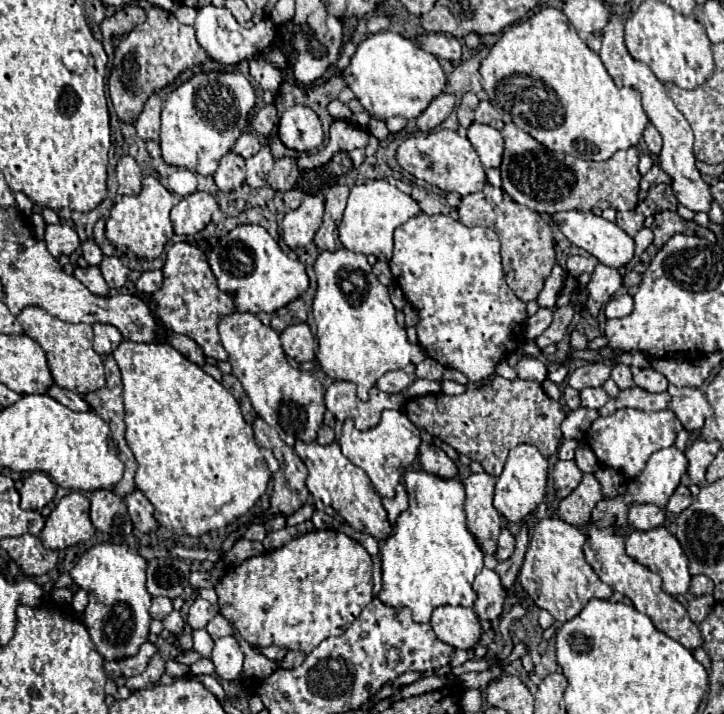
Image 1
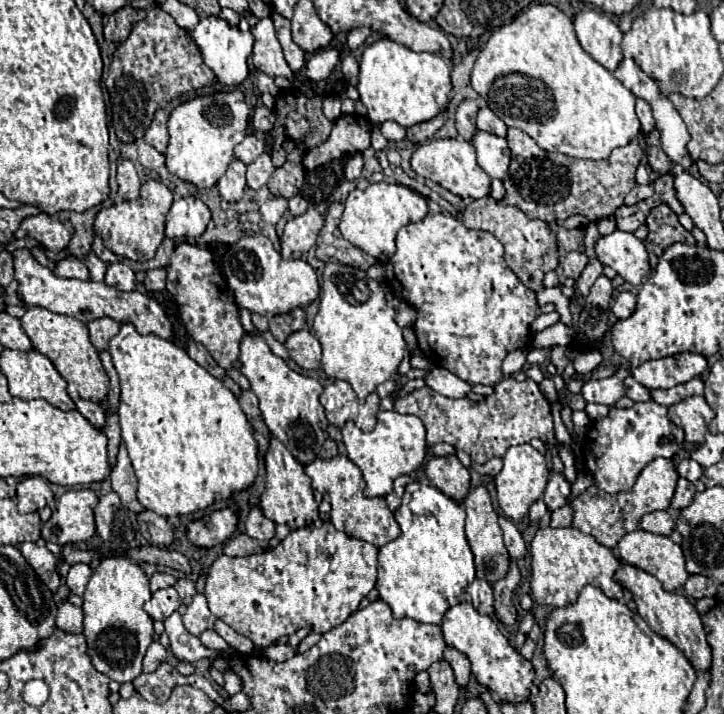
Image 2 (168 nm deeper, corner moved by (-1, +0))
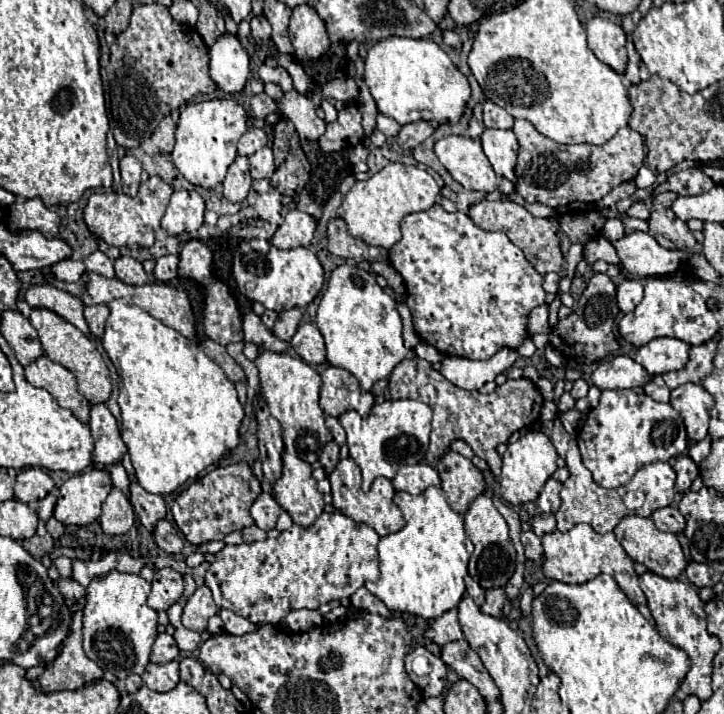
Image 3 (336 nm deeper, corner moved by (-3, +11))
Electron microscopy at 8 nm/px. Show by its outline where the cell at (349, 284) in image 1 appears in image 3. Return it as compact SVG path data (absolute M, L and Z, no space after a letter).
M343 263L331 271L315 323L325 337L327 361L351 371L363 391L369 391L375 381L389 377L393 367L407 357L395 299L377 285L371 271L363 271L355 265Z

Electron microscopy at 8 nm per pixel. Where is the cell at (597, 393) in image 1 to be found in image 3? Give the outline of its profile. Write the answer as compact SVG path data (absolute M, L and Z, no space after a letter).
M615 355L603 361L591 375L591 383L599 389L633 389L641 387L643 381L651 377L639 363L631 357Z

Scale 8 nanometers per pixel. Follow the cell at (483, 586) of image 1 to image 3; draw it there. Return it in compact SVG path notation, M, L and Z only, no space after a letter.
M469 575L465 577L465 585L467 585L467 593L475 597L475 603L481 607L485 603L485 589L477 581L473 581Z

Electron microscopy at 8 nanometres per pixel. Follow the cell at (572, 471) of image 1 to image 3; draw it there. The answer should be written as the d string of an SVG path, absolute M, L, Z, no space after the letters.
M549 477L547 483L545 483L545 487L543 487L543 491L541 491L541 495L539 495L535 501L531 501L531 503L525 505L527 513L529 513L529 515L555 513L555 511L559 509L559 505L561 505L561 497L559 497L561 487L563 487L561 481Z

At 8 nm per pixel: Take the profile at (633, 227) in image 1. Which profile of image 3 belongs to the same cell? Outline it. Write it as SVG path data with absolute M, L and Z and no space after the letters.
M651 199L633 203L633 205L629 207L627 215L629 215L629 217L637 217L637 219L649 219L649 211L651 211Z

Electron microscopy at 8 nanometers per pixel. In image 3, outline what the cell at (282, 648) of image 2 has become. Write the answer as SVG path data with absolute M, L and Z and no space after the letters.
M221 609L219 615L221 615L223 623L225 623L227 633L231 633L231 635L245 635L245 633L257 631L257 625L255 625L255 623L251 623L251 621L243 619L243 617L239 617L239 615L227 611L227 609Z

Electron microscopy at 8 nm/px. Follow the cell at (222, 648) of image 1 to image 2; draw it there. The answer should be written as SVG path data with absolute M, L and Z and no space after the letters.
M173 612L167 620L165 620L165 632L169 634L171 640L171 652L185 662L197 662L201 658L215 658L215 656L231 656L227 652L213 652L209 648L205 648L197 636L193 636L191 632L185 630L179 612Z

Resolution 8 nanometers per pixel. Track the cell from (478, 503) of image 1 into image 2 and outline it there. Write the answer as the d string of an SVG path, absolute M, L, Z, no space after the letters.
M477 486L469 492L469 496L463 502L463 508L467 512L467 522L465 522L465 536L467 542L471 546L471 552L475 556L475 570L477 570L477 578L489 582L491 586L505 578L509 572L509 554L507 548L503 544L503 534L501 528L497 524L497 512L493 510L493 502L491 496L487 492L485 486Z

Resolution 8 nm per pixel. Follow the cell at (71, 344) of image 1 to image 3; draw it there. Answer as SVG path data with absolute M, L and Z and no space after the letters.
M31 309L29 321L39 333L45 355L51 361L61 363L63 367L67 367L75 375L79 393L89 403L105 403L109 399L113 387L111 387L111 373L109 373L107 363L105 363L101 351L97 349L97 345L91 339L87 339L75 325L71 325L69 321L65 321L63 317L59 317L57 313L53 313L49 309Z

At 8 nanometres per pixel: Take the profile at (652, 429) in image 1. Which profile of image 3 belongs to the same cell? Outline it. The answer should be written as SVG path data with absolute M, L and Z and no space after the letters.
M631 389L601 391L601 401L587 413L579 437L583 463L593 473L595 483L605 489L627 485L643 465L667 461L687 449L687 433L681 413L669 403L659 403L649 395L637 395Z

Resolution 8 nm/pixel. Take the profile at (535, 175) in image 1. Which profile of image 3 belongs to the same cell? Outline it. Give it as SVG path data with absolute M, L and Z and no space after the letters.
M519 119L513 125L513 133L519 141L519 157L515 167L515 193L519 193L527 203L543 203L549 207L569 205L573 201L597 203L617 185L635 179L637 171L643 167L645 151L643 137L631 127L623 127L617 135L605 145L571 145L569 159L563 161L559 153L565 153L567 147L559 147L549 137L541 135L529 121Z

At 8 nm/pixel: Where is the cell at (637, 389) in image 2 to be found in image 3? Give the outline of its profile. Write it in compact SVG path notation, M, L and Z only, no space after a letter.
M655 375L655 377L651 377L651 381L647 381L645 385L643 385L643 389L645 389L645 393L649 395L649 397L653 397L655 401L663 401L663 403L669 403L669 389L667 389L667 385L663 383L663 379L661 379L661 375Z

